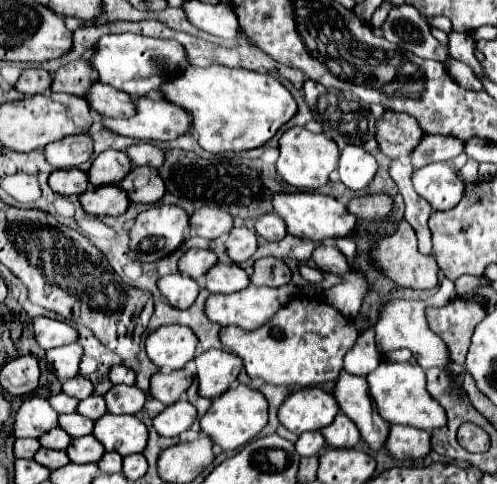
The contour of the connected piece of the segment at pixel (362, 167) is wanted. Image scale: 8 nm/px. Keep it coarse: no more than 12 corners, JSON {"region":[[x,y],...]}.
{"region":[[347,144],[337,172],[349,190],[373,180],[377,162],[365,148]]}

